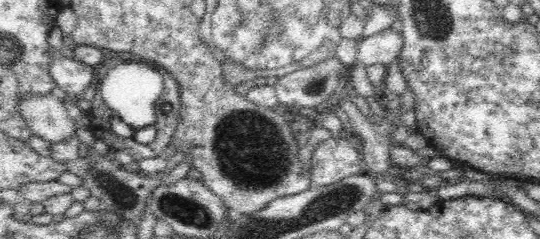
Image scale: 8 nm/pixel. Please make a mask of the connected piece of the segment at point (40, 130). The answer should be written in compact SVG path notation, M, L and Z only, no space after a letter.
M52 94L26 95L20 99L18 109L31 132L49 144L76 136L78 125L72 121L63 103Z

